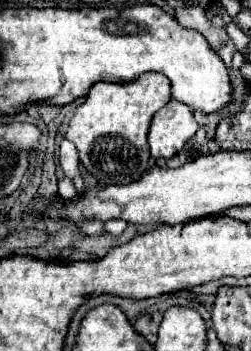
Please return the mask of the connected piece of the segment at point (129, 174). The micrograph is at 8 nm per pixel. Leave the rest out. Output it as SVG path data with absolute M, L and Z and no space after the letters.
M144 73L132 83L94 83L86 101L76 109L66 133L78 149L84 169L92 173L100 185L124 185L136 181L148 171L150 151L146 135L150 121L170 99L170 81L160 73Z

